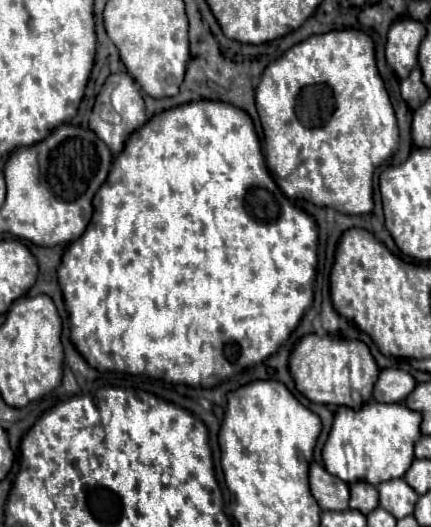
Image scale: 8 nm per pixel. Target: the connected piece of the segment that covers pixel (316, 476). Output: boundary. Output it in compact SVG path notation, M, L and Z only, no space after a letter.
M310 466L310 492L322 510L346 510L350 500L348 484L334 478L324 466Z

